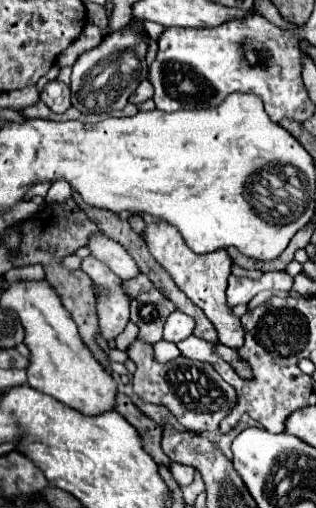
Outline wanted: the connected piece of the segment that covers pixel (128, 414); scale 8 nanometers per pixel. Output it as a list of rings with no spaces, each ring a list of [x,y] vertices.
[[[118,394],[116,398],[116,412],[120,412],[136,430],[138,434],[142,436],[144,440],[144,450],[154,458],[156,464],[160,466],[166,466],[170,468],[170,458],[162,452],[160,448],[160,440],[162,440],[162,428],[150,420],[148,416],[144,416],[134,404],[132,400],[126,396],[126,394]]]

